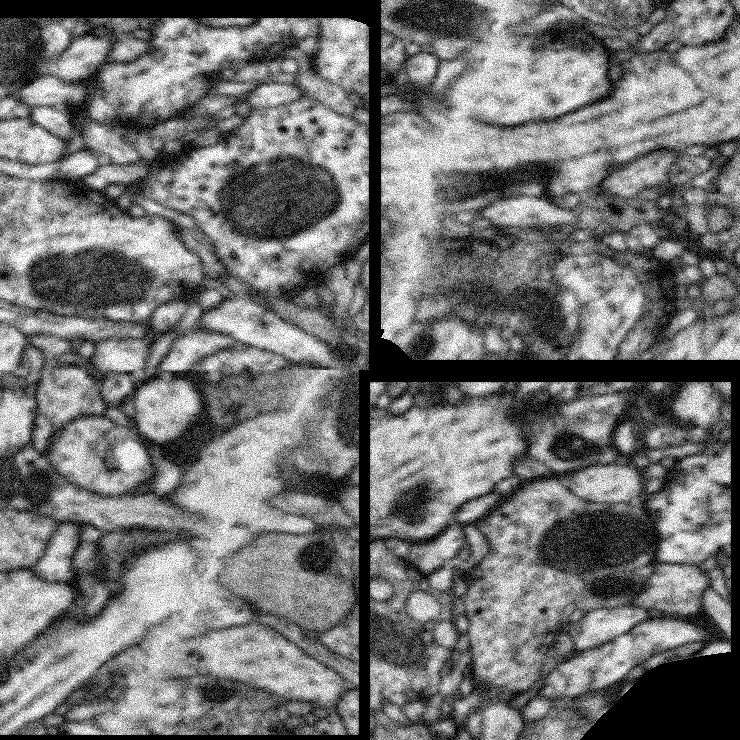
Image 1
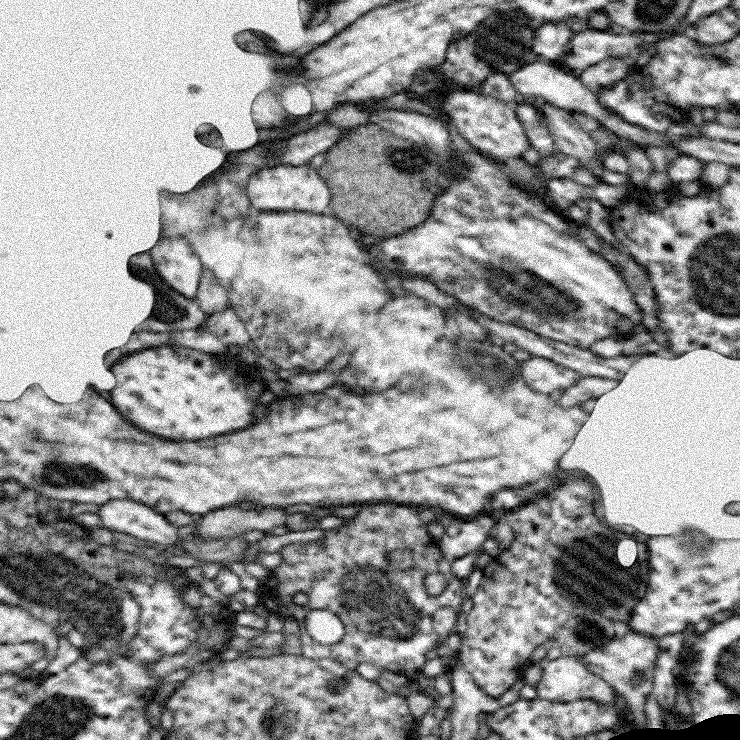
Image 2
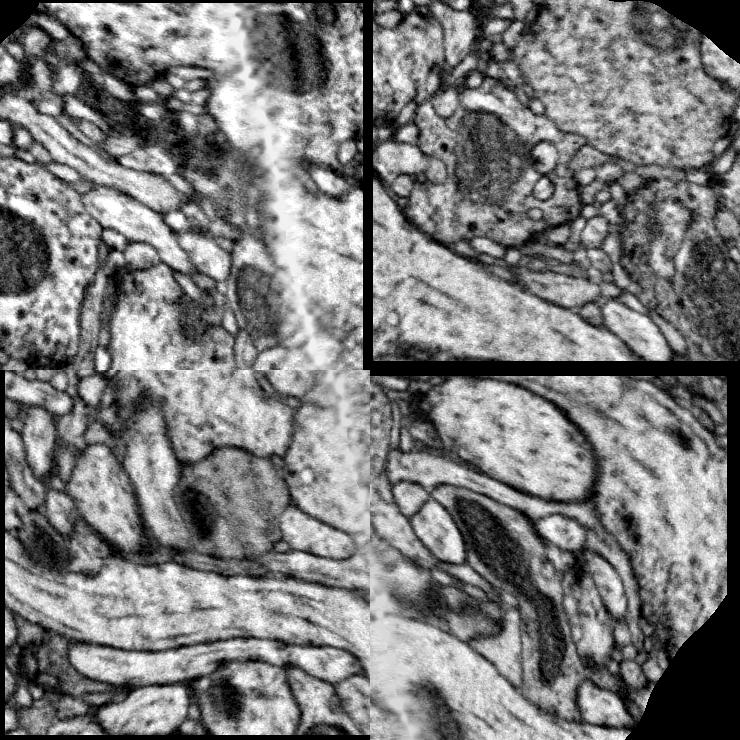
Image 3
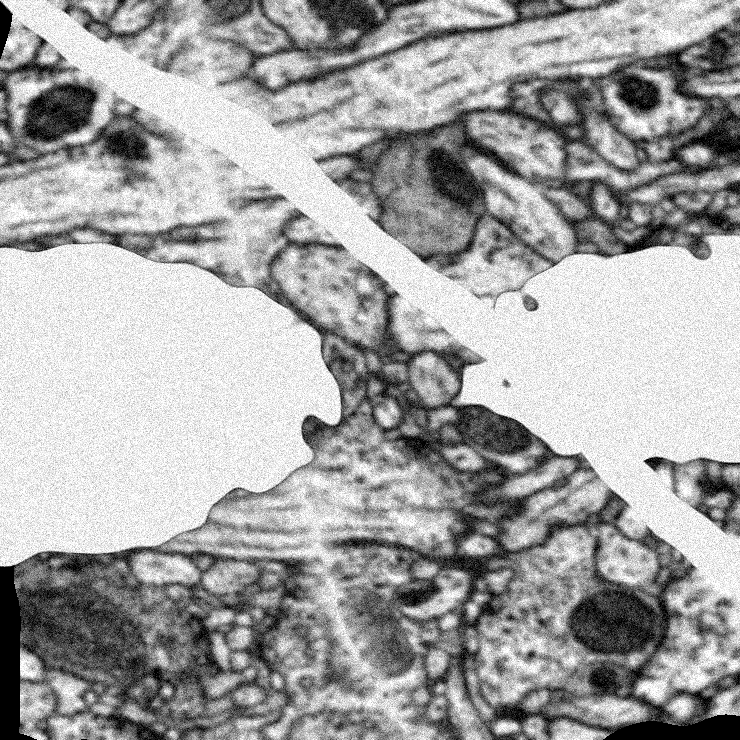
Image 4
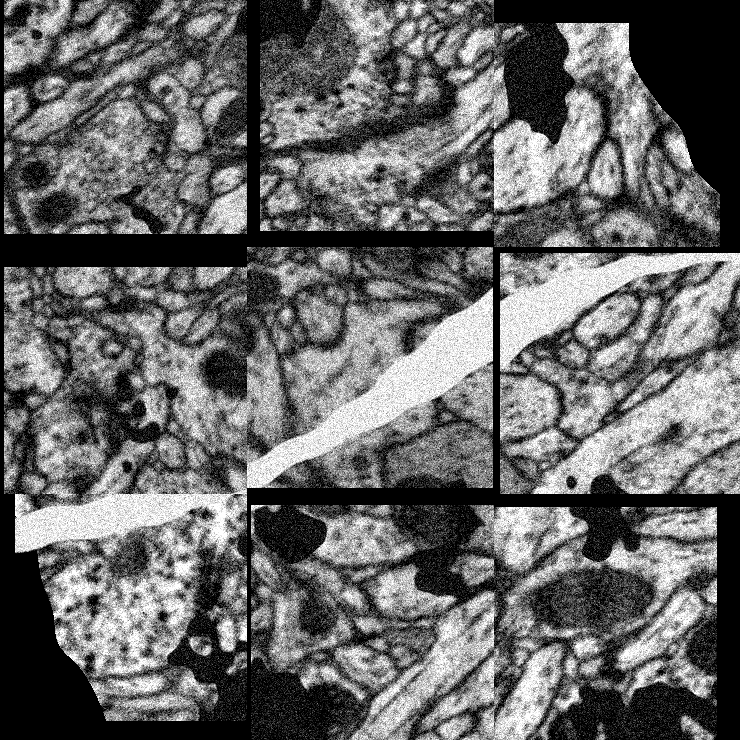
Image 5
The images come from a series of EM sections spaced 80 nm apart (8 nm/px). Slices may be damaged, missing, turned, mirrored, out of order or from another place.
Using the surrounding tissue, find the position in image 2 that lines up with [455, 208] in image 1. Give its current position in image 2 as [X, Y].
[72, 494]

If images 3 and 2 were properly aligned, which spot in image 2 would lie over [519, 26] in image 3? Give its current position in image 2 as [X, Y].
[420, 728]

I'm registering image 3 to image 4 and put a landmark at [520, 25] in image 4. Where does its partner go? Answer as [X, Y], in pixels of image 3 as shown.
[63, 624]

